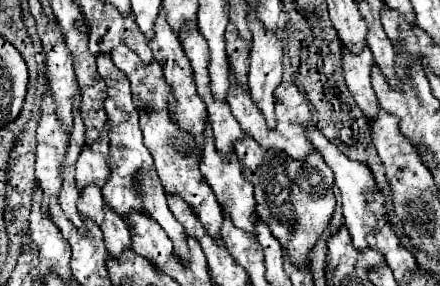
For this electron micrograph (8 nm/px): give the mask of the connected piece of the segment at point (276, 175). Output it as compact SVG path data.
M246 136L246 140L238 140L238 148L234 148L234 152L246 166L246 174L254 184L258 216L270 226L290 260L294 264L306 264L312 246L330 224L336 206L332 170L318 152L310 152L306 160L290 160L286 152L270 152L250 140L250 136Z

